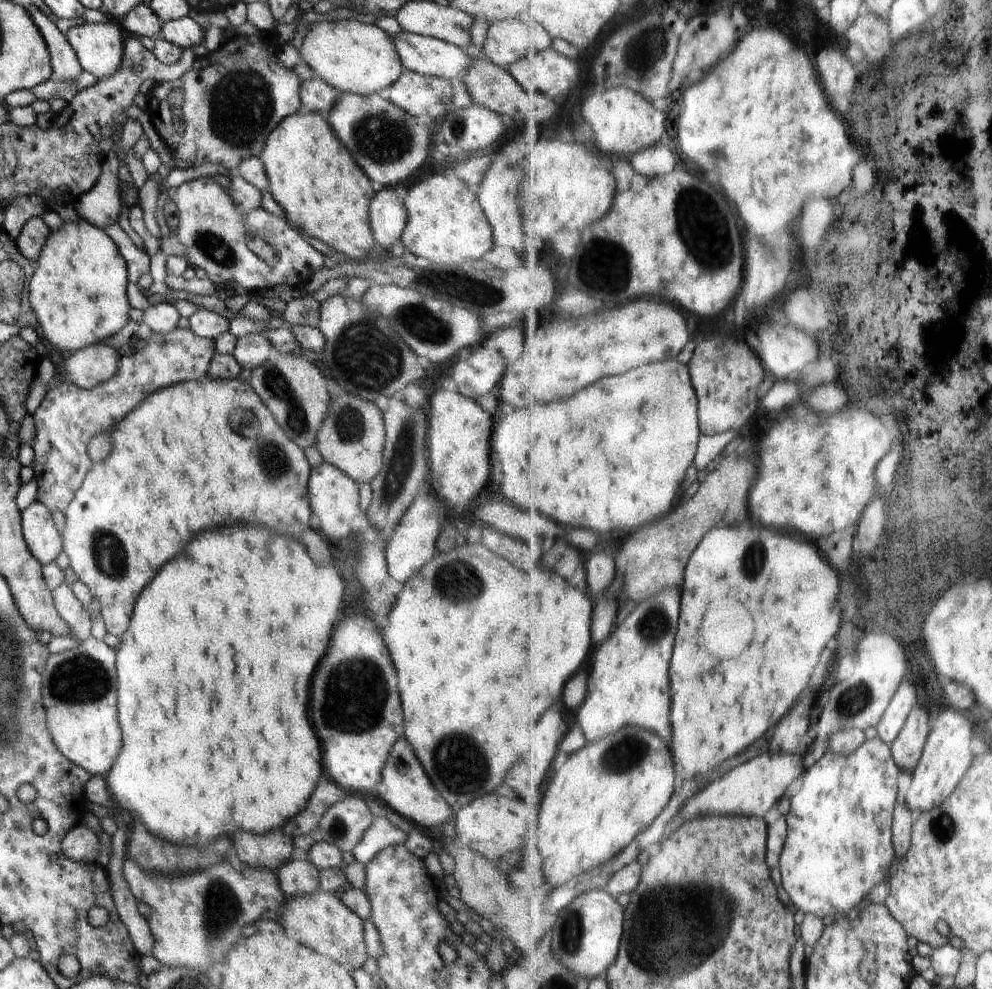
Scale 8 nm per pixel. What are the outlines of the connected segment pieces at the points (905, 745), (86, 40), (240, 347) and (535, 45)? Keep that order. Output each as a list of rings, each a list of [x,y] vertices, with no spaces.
[[[916,705],[902,734],[891,744],[894,758],[902,772],[913,775],[922,760],[926,740],[930,736],[930,712],[924,706]]]
[[[116,20],[104,23],[76,24],[66,32],[70,46],[84,71],[96,78],[112,76],[122,64],[124,38]]]
[[[249,333],[237,338],[237,345],[232,356],[241,368],[255,369],[268,360],[273,344],[263,333]]]
[[[516,19],[491,22],[482,45],[488,62],[506,68],[521,58],[555,48],[557,40],[543,24],[524,24]]]

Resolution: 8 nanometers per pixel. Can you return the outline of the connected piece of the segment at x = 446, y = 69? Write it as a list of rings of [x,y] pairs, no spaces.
[[[408,31],[390,36],[396,48],[396,54],[404,70],[417,72],[422,76],[462,78],[468,72],[472,59],[464,50],[448,42],[425,37]]]

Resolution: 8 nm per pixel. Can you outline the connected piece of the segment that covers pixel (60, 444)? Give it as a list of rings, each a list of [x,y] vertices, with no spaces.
[[[176,327],[170,334],[152,333],[135,354],[121,357],[120,368],[112,380],[90,391],[79,391],[70,380],[59,386],[50,386],[44,400],[32,414],[35,437],[30,444],[34,451],[30,466],[38,486],[36,502],[44,504],[50,512],[60,510],[64,514],[94,466],[87,452],[91,438],[124,420],[128,412],[132,412],[152,392],[181,382],[202,380],[207,376],[210,361],[216,353],[214,340],[196,336],[191,328],[184,330]]]

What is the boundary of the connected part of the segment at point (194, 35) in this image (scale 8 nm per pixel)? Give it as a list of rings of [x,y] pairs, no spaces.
[[[189,17],[163,22],[160,35],[160,38],[183,49],[205,42],[205,30]]]

